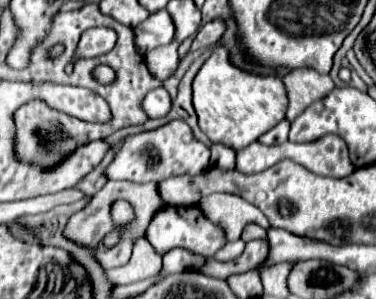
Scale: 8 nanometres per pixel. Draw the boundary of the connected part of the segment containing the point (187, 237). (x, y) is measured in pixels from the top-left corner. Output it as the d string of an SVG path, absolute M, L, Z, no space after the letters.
M165 207L157 211L145 237L151 241L151 245L157 249L159 255L165 255L173 247L185 247L207 259L211 259L213 253L225 243L223 231L215 227L211 221L207 221L205 215L199 211L199 207Z

